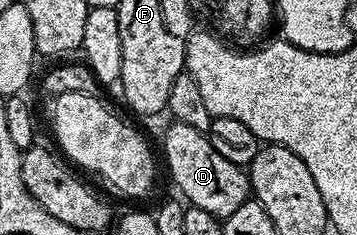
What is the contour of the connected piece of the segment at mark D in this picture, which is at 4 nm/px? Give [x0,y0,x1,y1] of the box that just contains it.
[163,122,252,219]

